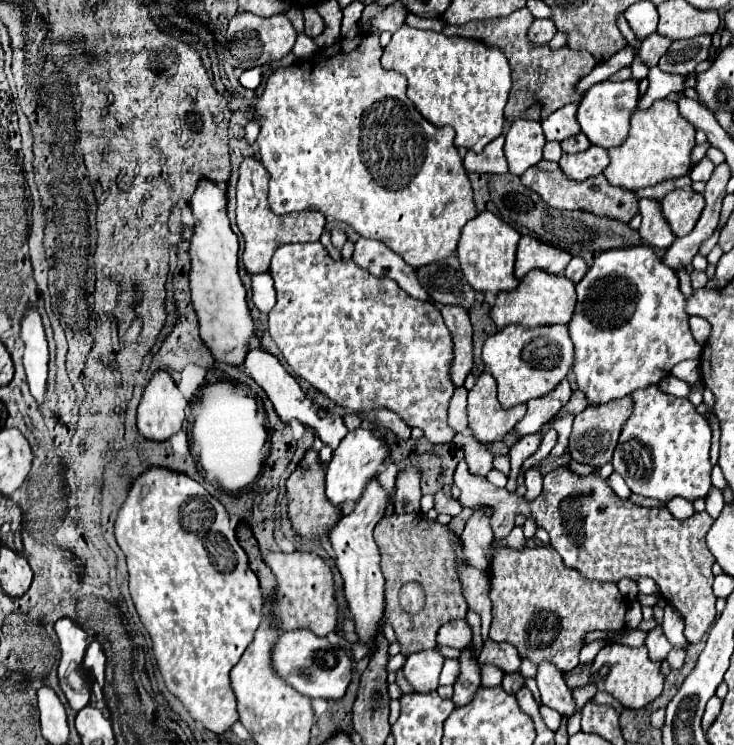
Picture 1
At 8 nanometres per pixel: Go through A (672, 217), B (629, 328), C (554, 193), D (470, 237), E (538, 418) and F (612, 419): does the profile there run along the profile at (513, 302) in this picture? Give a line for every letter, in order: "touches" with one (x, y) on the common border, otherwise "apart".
A: apart
B: touches (575, 304)
C: apart
D: touches (509, 290)
E: apart
F: apart

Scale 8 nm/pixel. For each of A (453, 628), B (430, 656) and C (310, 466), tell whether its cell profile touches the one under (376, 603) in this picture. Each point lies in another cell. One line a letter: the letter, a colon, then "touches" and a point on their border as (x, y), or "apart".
A: apart
B: apart
C: touches (332, 529)

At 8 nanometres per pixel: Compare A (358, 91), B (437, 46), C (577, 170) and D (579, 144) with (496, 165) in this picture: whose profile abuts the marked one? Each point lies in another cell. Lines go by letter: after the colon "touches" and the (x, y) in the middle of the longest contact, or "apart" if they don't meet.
A: touches (464, 166)
B: touches (485, 144)
C: apart
D: apart

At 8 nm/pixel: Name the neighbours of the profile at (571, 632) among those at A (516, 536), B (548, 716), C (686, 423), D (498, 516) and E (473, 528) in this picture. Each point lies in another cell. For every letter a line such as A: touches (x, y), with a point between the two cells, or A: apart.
A: touches (509, 546)
B: apart
C: apart
D: touches (577, 571)
E: touches (490, 560)

